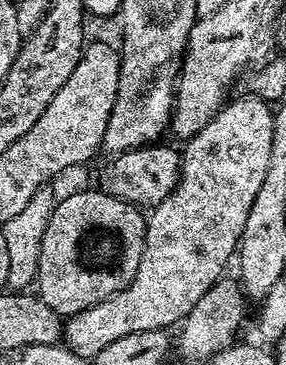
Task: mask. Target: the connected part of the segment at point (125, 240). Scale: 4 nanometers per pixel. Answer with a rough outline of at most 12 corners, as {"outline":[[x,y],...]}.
{"outline":[[102,190],[60,199],[37,294],[64,318],[137,278],[147,221]]}

